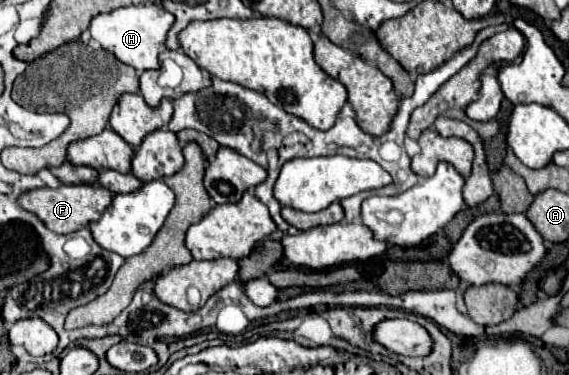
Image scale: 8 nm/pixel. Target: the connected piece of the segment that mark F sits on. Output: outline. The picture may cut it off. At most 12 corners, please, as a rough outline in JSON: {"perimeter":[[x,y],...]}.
{"perimeter":[[101,185],[41,187],[17,203],[53,233],[97,221],[113,199]]}

